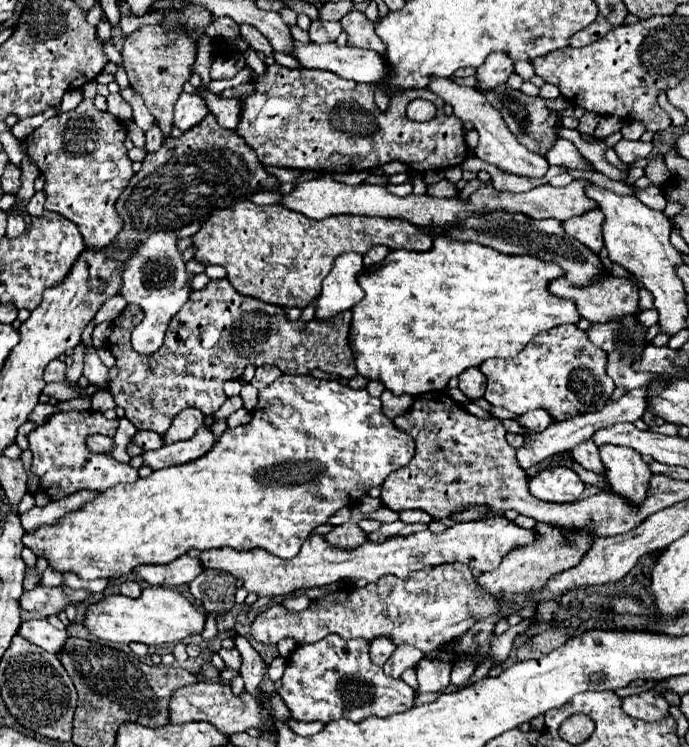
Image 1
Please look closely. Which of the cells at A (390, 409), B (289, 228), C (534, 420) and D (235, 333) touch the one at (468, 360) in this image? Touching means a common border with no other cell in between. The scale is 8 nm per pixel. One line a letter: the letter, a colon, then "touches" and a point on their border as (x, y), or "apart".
A: touches (398, 395)
B: touches (415, 250)
C: apart
D: touches (349, 342)

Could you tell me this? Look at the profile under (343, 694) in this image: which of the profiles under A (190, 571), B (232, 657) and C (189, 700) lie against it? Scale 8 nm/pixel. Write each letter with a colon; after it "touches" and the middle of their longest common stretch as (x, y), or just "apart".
A: apart
B: apart
C: touches (284, 704)

